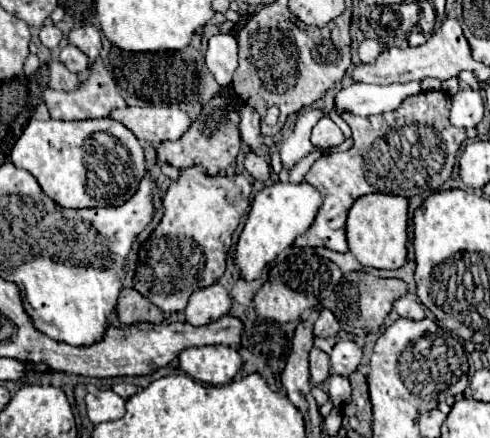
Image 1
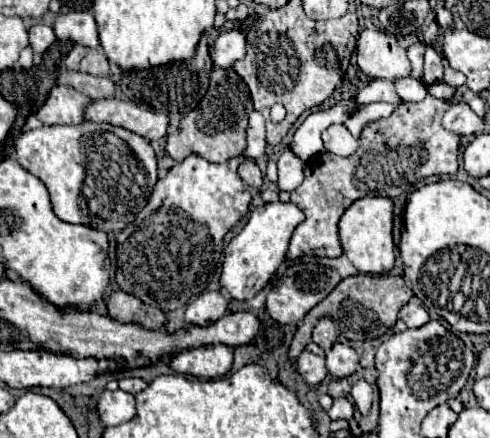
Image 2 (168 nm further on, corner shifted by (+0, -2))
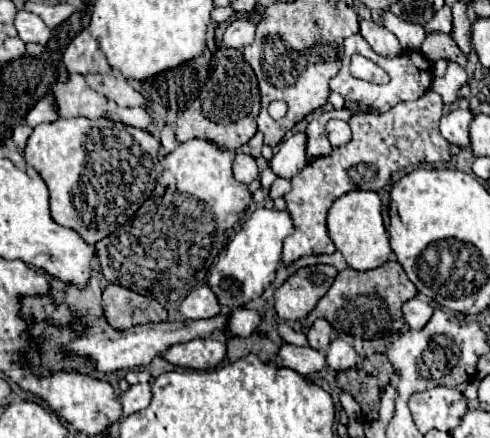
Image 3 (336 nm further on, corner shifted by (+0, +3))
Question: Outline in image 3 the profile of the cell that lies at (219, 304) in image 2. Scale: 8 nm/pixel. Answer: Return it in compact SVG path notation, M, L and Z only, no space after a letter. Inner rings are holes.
M203 285L199 289L193 289L185 297L179 311L185 319L207 319L207 317L217 317L221 313L221 305L211 287Z

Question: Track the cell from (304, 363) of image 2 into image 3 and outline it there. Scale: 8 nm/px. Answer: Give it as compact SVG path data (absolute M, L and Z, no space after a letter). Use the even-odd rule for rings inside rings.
M285 343L279 349L279 353L275 357L275 363L279 367L293 369L303 377L309 377L309 375L319 373L325 367L325 355L319 353L313 347L297 347L297 345Z

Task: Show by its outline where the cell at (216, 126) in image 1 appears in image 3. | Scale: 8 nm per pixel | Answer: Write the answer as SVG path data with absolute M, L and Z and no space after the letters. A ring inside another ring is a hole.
M219 49L211 59L209 81L205 83L203 91L175 121L175 139L179 143L185 143L189 139L205 139L205 141L215 143L223 151L225 149L237 149L237 147L245 145L257 133L257 123L255 123L257 115L259 115L259 87L257 87L257 79L253 75L253 69L245 63L241 51Z

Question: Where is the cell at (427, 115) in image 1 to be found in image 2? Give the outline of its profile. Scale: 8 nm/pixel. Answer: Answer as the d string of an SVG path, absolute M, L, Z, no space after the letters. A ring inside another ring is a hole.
M431 94L423 102L403 102L389 118L371 122L363 128L359 148L353 156L341 158L323 152L315 156L315 160L307 162L303 184L291 192L291 202L303 210L305 220L295 228L291 236L287 258L337 258L343 254L337 234L337 222L355 200L363 196L395 198L403 192L411 192L423 178L455 174L459 136L443 130L441 126L441 118L447 108L449 102L439 100Z

